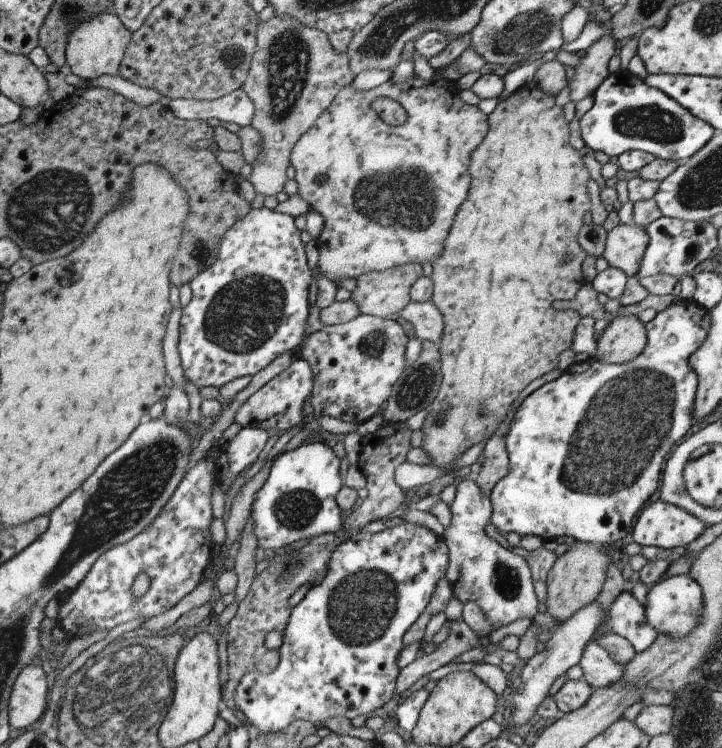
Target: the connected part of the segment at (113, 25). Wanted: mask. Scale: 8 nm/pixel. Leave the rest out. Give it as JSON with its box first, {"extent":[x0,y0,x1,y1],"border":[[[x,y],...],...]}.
{"extent":[65,13,131,80],"border":[[[99,13],[84,21],[82,18],[82,21],[74,26],[74,31],[66,36],[65,62],[71,73],[85,80],[91,80],[100,74],[117,75],[125,45],[130,38],[131,33],[114,14]]]}

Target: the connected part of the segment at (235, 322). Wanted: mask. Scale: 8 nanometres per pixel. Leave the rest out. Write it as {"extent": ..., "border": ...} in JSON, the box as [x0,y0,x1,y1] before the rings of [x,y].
{"extent":[177,207,313,390],"border":[[[265,207],[250,208],[245,216],[236,220],[227,229],[227,232],[223,233],[220,243],[217,246],[217,256],[212,262],[212,265],[203,269],[195,278],[190,280],[191,299],[187,306],[182,309],[182,315],[180,316],[181,328],[179,328],[177,350],[184,378],[192,382],[193,386],[196,386],[198,390],[203,387],[215,387],[219,389],[229,381],[246,376],[251,377],[256,372],[259,372],[261,368],[265,368],[271,360],[275,360],[282,352],[286,350],[299,350],[301,348],[302,343],[306,339],[303,328],[305,328],[307,310],[310,307],[307,303],[307,288],[309,288],[313,270],[307,267],[305,252],[303,251],[304,243],[299,237],[300,231],[293,225],[293,219],[293,217],[283,213],[277,213],[273,209],[267,209]]]}

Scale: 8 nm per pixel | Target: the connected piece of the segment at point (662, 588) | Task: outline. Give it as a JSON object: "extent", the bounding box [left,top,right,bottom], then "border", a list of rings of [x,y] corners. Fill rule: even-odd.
{"extent":[642,575,702,641],"border":[[[672,575],[669,578],[657,579],[648,587],[642,603],[645,622],[655,629],[657,636],[663,635],[672,641],[679,641],[696,627],[702,614],[702,590],[693,577]]]}

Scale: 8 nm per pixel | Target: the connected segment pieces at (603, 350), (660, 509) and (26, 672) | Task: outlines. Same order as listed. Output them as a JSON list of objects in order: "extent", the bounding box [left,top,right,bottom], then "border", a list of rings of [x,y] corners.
[{"extent":[593,315,644,365],"border":[[[635,315],[616,318],[596,340],[593,358],[603,364],[620,365],[633,360],[643,350],[644,324]]]},{"extent":[630,497,706,547],"border":[[[655,497],[644,505],[630,528],[633,542],[641,547],[686,547],[706,525],[682,508]]]},{"extent":[8,664,47,730],"border":[[[29,664],[17,675],[8,698],[8,725],[23,730],[47,709],[47,676],[41,666]]]}]

